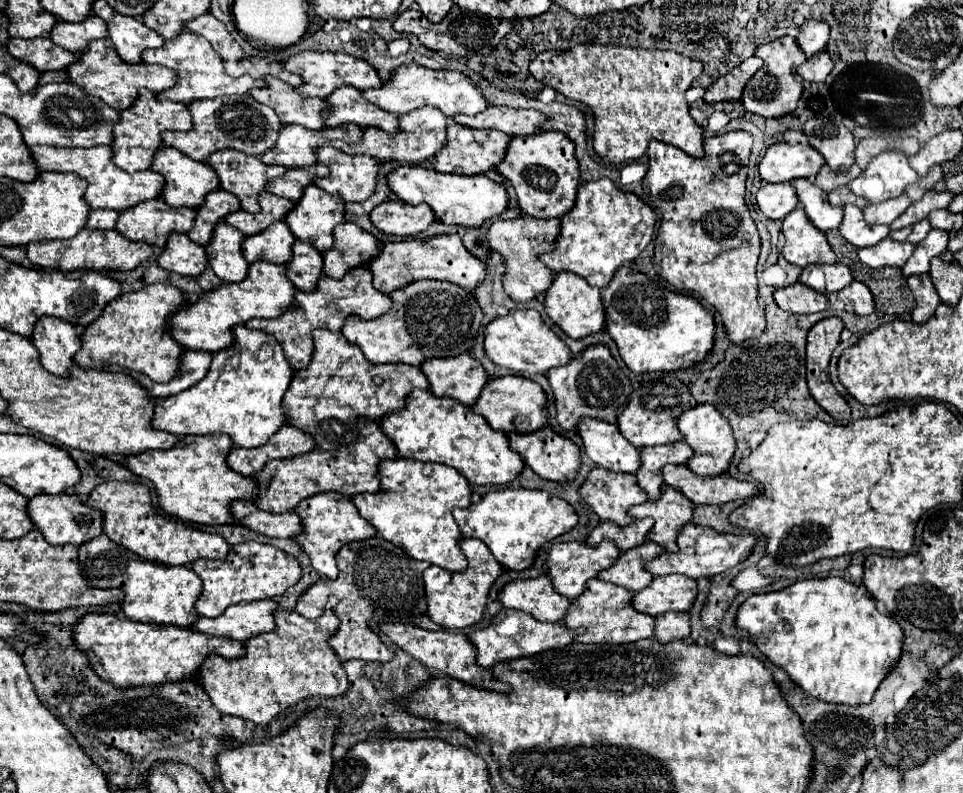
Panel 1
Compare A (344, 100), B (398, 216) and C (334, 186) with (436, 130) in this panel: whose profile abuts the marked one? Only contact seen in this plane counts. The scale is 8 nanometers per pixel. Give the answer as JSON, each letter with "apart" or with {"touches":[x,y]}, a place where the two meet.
{"A":{"touches":[387,131]},"B":"apart","C":{"touches":[360,154]}}

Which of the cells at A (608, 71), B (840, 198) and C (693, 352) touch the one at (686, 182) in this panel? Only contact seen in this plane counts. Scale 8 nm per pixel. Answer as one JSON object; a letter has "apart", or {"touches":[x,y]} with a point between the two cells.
{"A":{"touches":[678,147]},"B":"apart","C":{"touches":[675,289]}}

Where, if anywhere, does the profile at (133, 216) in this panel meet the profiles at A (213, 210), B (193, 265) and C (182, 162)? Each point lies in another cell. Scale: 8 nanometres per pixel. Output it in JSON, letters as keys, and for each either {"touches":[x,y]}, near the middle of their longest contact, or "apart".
{"A":{"touches":[194,221]},"B":{"touches":[168,238]},"C":{"touches":[177,206]}}

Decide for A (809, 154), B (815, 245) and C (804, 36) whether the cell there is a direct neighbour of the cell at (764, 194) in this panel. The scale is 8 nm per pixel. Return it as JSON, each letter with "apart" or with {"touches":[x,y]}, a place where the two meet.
{"A":{"touches":[777,182]},"B":{"touches":[790,212]},"C":"apart"}

